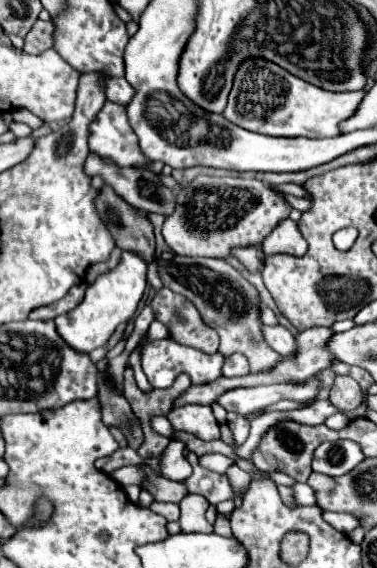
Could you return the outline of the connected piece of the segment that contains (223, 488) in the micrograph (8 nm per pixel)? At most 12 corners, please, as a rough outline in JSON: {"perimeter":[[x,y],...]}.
{"perimeter":[[188,453],[193,469],[185,481],[189,493],[203,495],[211,505],[239,499],[225,473],[201,469]]}

